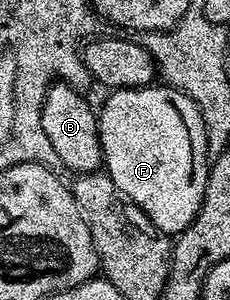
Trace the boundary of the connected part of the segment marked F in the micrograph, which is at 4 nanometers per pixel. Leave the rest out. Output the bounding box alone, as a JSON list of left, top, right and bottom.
[98,85,210,237]

